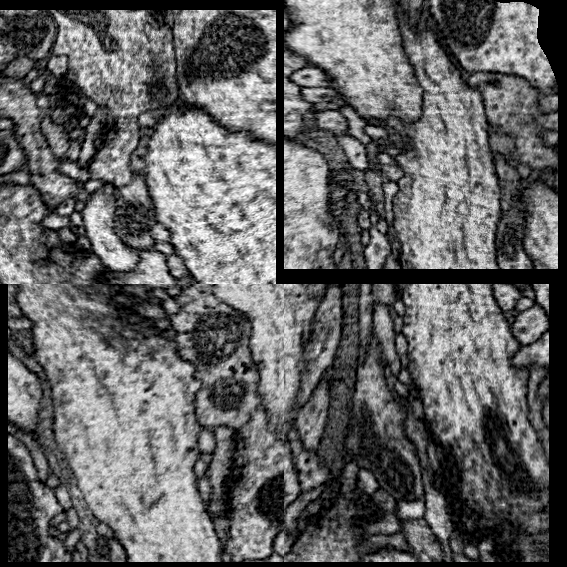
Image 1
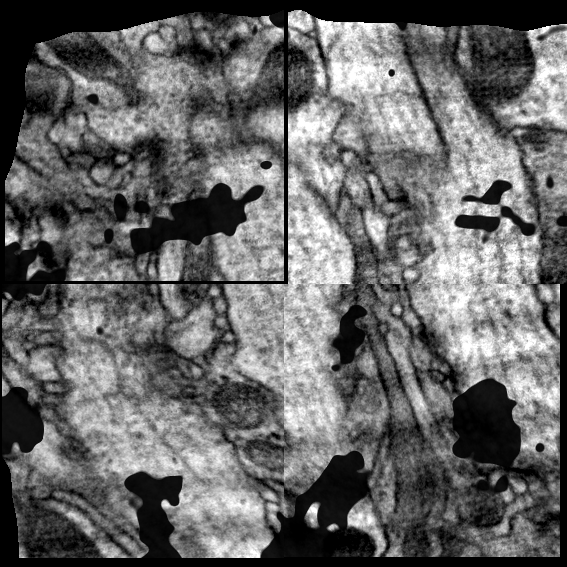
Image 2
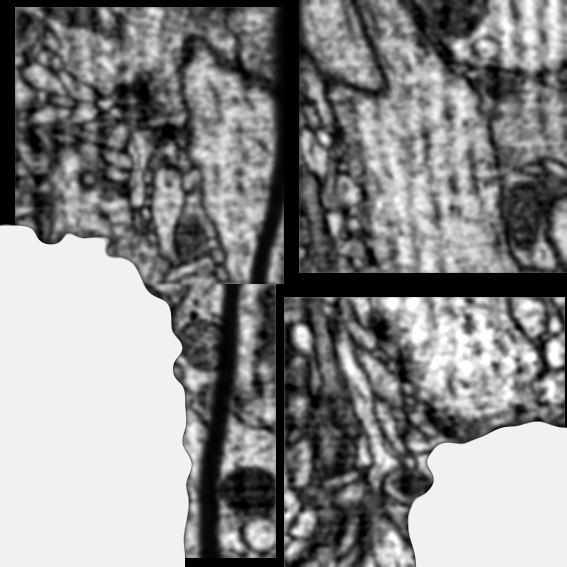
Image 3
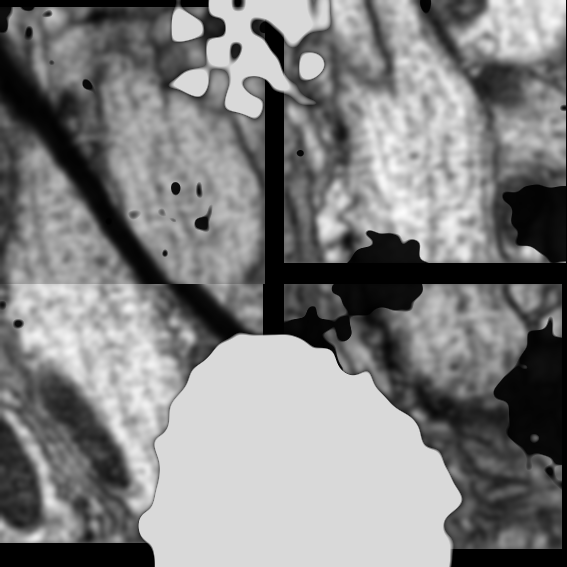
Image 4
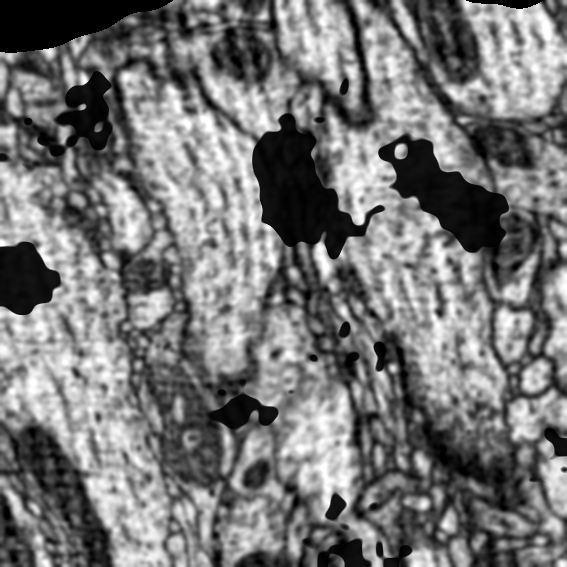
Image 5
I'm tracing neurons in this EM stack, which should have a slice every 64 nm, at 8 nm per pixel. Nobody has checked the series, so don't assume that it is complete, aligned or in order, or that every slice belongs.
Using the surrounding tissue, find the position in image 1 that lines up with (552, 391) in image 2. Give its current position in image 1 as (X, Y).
(484, 351)

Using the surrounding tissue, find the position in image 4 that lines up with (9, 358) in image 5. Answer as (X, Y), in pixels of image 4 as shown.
(24, 303)

